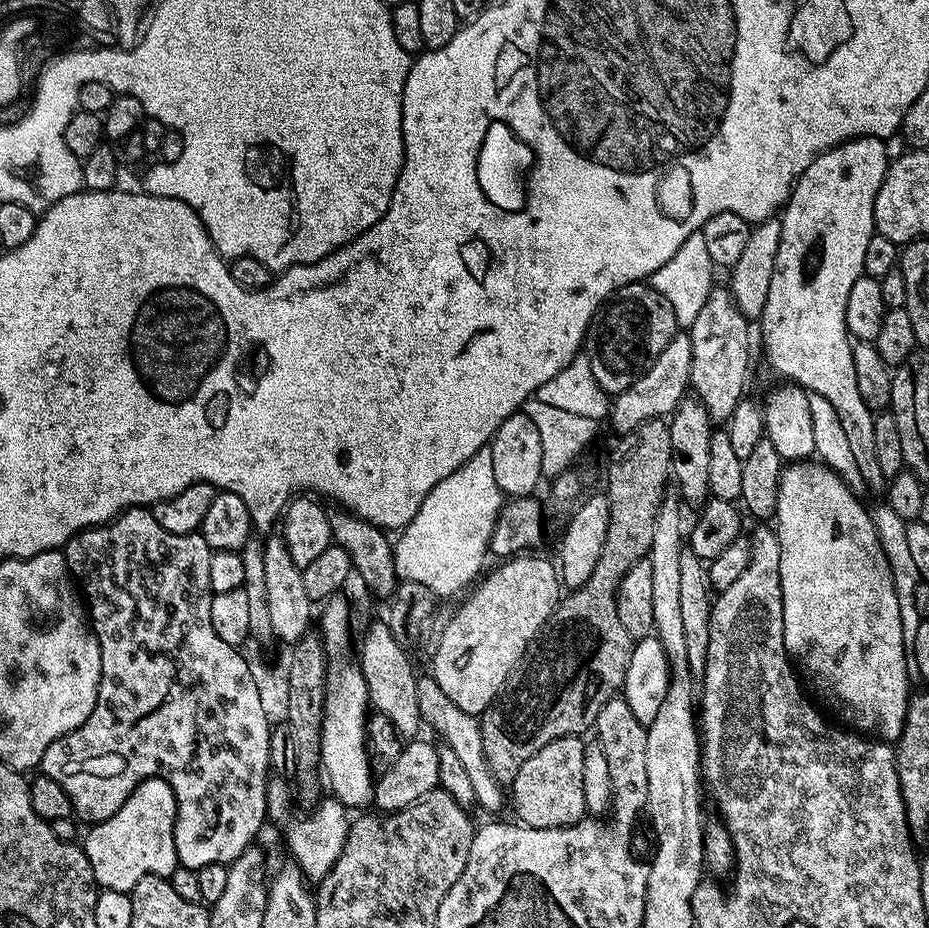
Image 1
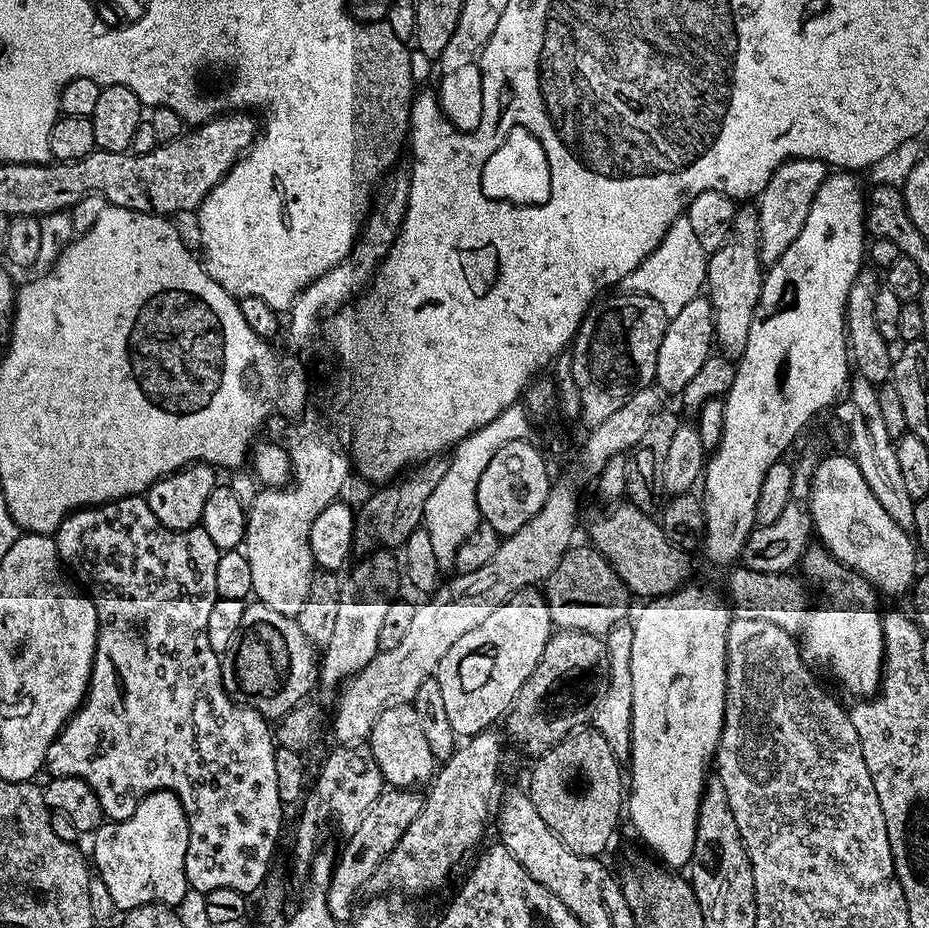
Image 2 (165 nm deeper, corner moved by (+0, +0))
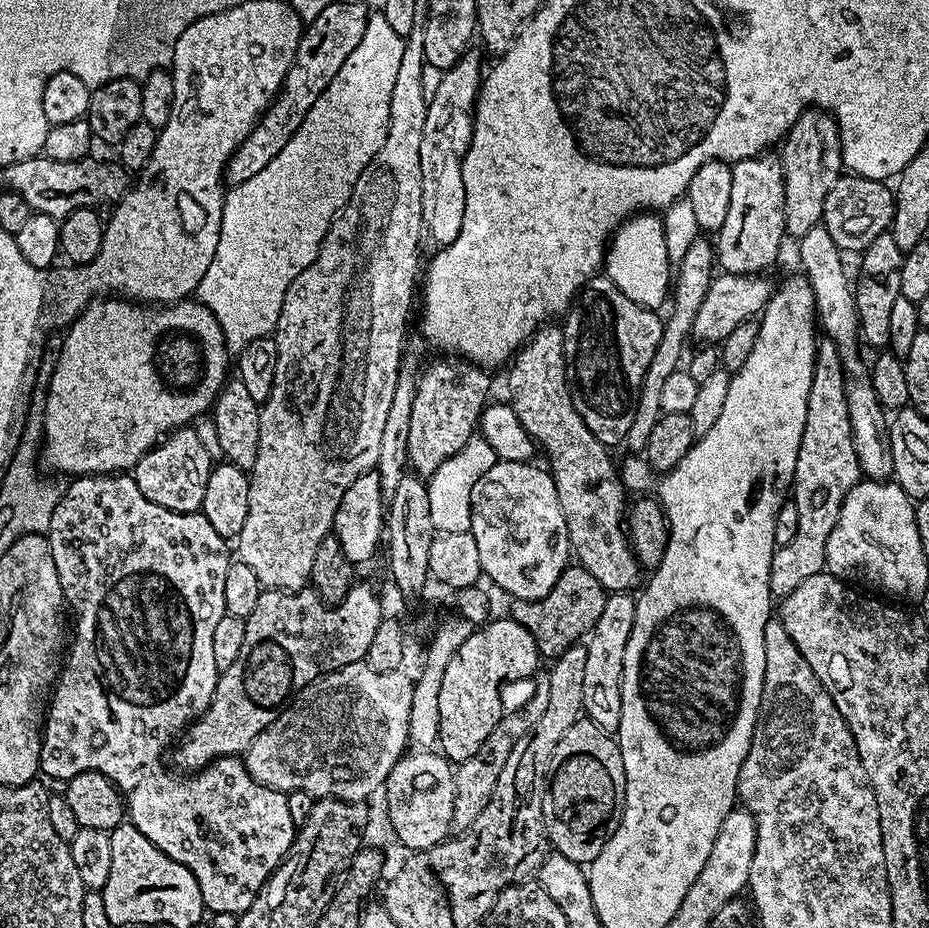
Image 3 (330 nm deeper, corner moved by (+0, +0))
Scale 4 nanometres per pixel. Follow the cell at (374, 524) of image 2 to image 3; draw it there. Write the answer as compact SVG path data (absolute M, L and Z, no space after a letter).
M459 358L436 359L440 360L428 364L419 373L406 445L407 467L421 478L431 478L446 458L454 458L454 454L470 442L489 403L488 391L492 388L492 380L488 377L491 375L478 365Z

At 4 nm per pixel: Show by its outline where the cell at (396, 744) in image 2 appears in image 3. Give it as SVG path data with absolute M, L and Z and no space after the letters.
M408 750L390 770L382 797L388 807L388 824L392 832L413 853L443 844L453 831L454 778L453 765L436 750Z

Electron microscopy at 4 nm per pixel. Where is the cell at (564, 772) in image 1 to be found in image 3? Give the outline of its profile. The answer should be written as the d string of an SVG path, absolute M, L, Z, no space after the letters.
M587 718L576 720L554 750L542 794L544 831L548 833L549 845L578 865L591 864L594 858L598 858L598 854L602 854L602 846L610 842L614 830L622 822L625 798L626 770L622 766L619 743L594 721Z

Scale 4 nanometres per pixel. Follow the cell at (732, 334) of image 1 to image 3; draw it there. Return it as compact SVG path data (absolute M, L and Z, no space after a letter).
M761 154L732 164L734 182L730 189L730 211L726 222L722 222L719 232L714 236L716 264L723 271L732 272L735 276L764 274L768 267L780 256L780 243L786 240L784 230L784 171L780 165L779 155Z

